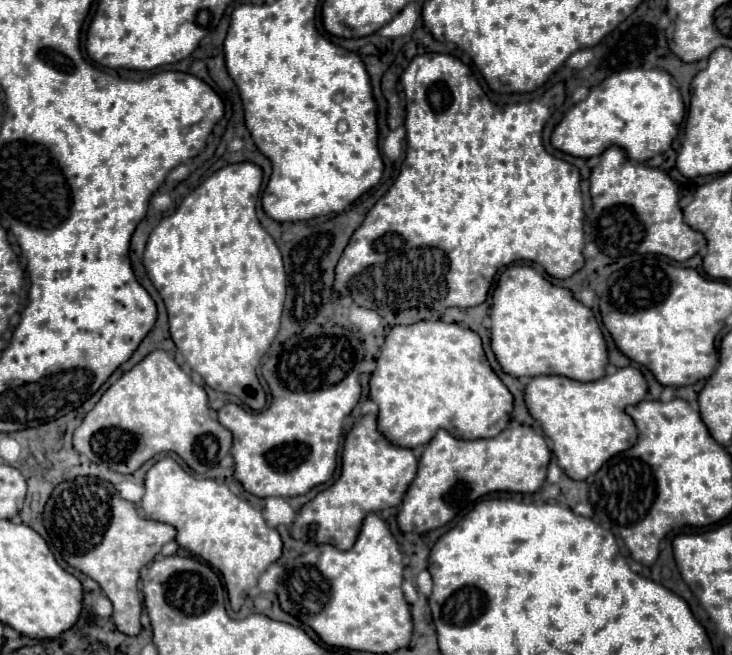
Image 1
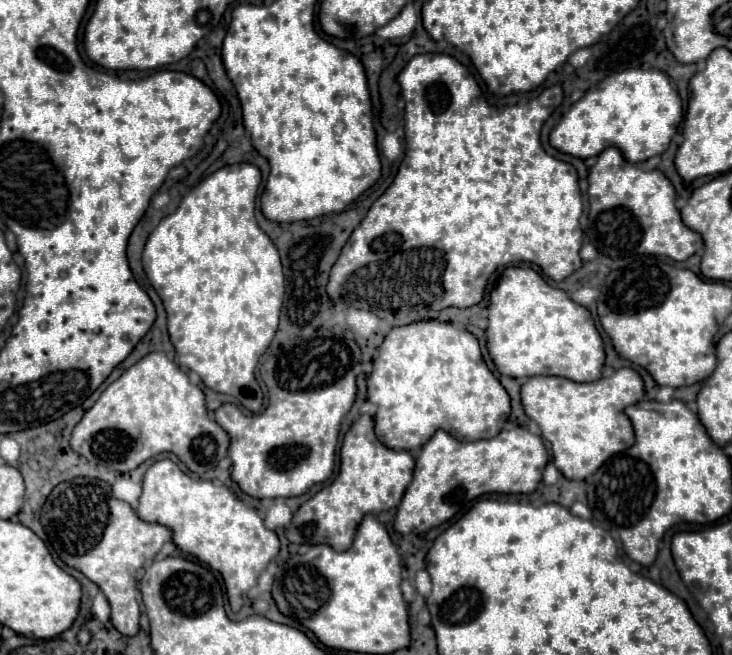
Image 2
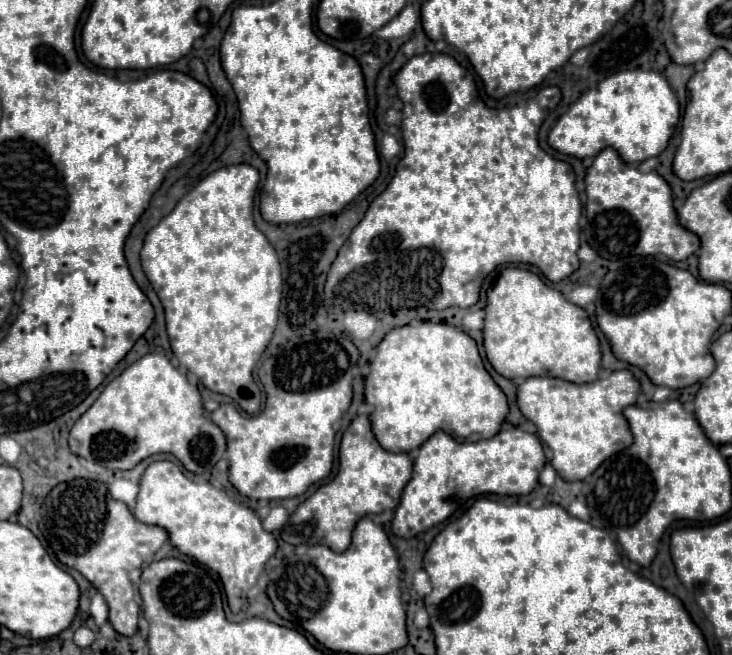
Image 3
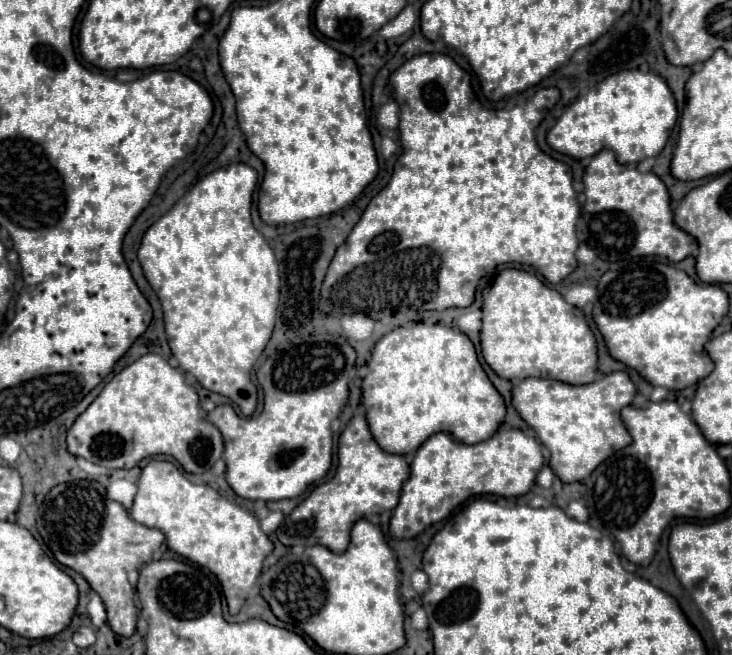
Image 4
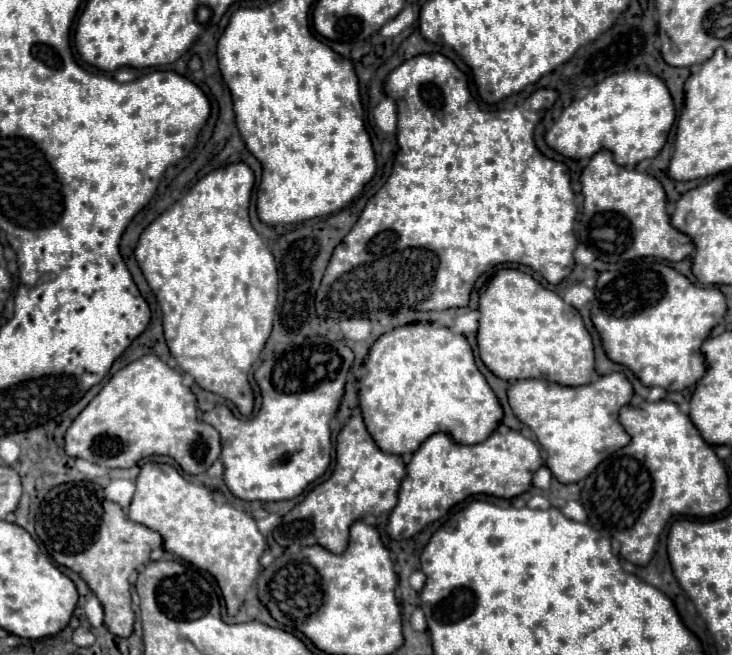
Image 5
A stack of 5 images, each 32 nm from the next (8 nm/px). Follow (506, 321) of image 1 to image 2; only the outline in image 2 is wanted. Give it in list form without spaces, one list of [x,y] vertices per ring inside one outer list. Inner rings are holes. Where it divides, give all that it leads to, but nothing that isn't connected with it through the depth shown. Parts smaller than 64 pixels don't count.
[[[510,266],[500,274],[500,280],[490,294],[486,336],[488,336],[488,350],[494,358],[494,364],[506,376],[512,376],[512,378],[562,376],[574,382],[592,382],[602,376],[606,352],[604,352],[604,342],[600,332],[596,330],[592,314],[588,312],[588,308],[576,304],[564,290],[550,286],[532,268]]]

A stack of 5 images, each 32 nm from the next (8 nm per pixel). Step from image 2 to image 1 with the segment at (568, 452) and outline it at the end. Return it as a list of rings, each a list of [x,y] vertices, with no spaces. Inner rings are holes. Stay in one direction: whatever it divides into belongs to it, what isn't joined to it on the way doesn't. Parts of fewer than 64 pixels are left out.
[[[634,366],[620,368],[614,374],[608,374],[594,382],[578,382],[566,376],[536,376],[526,386],[526,406],[534,420],[538,420],[544,428],[544,434],[552,440],[554,456],[558,458],[558,466],[572,478],[572,480],[586,480],[588,476],[596,474],[606,460],[616,456],[618,452],[624,452],[636,444],[636,428],[634,420],[626,414],[626,406],[638,404],[644,400],[648,392],[648,384],[642,376],[642,372]]]

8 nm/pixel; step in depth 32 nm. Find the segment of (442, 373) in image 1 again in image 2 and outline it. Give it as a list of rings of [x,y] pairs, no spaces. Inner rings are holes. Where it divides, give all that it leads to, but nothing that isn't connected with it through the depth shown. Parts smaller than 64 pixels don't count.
[[[436,320],[390,330],[368,376],[368,400],[378,406],[378,438],[396,450],[420,448],[436,430],[448,430],[460,440],[492,438],[510,416],[510,396],[486,366],[478,338]]]

